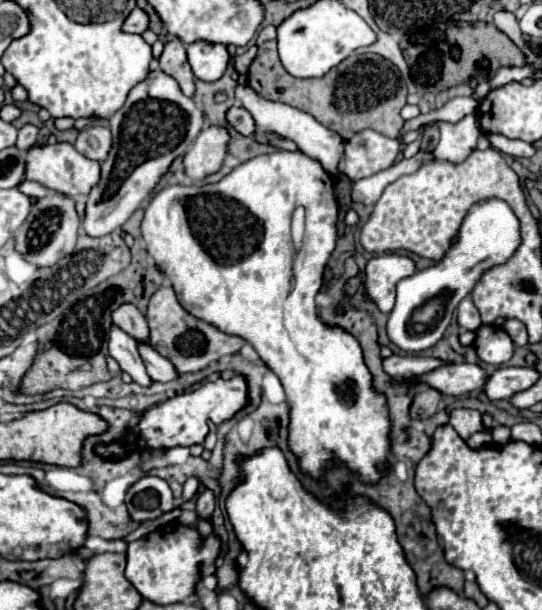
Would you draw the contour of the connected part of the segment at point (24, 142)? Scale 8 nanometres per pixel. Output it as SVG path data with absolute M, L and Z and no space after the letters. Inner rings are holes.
M25 125L23 129L19 129L19 139L17 139L17 149L21 149L21 151L27 151L33 143L35 143L35 139L37 139L37 133L39 133L39 129L35 127L35 125Z

